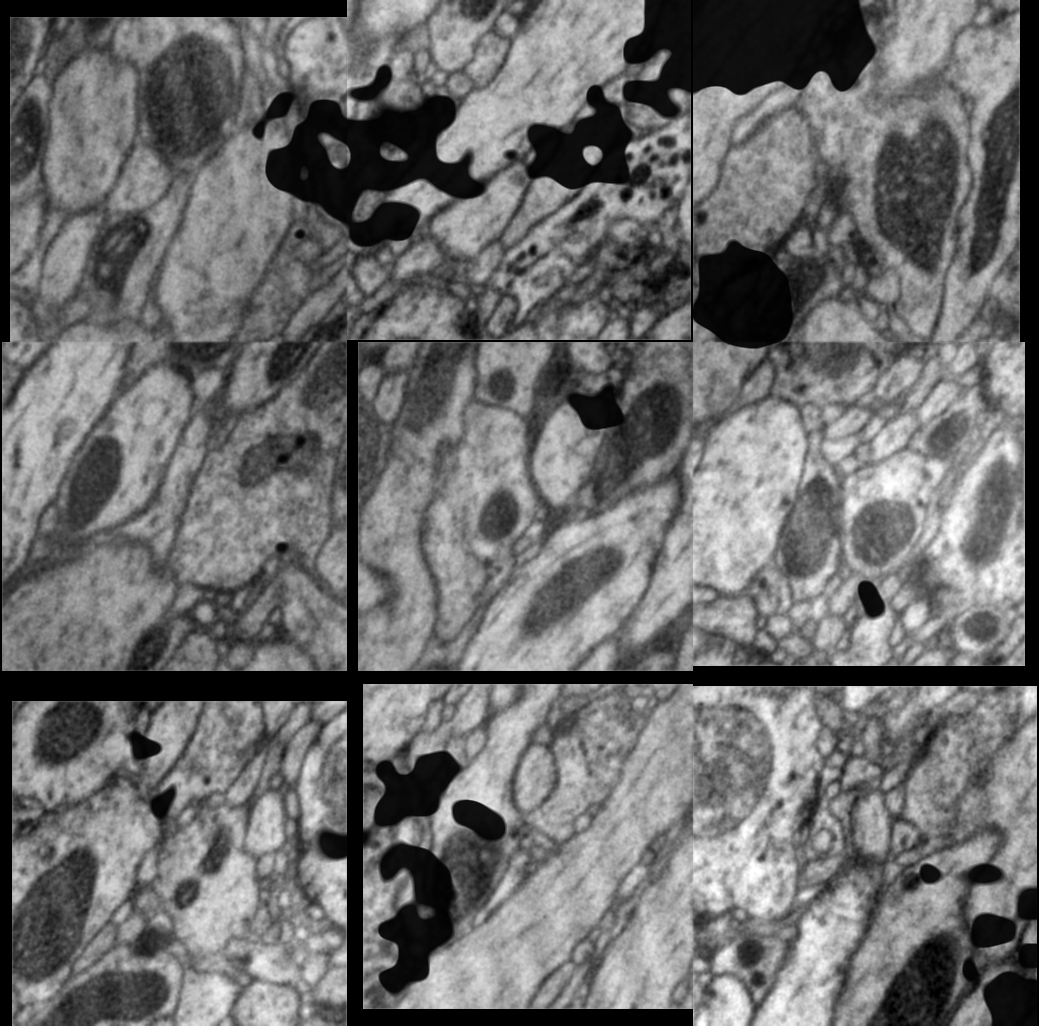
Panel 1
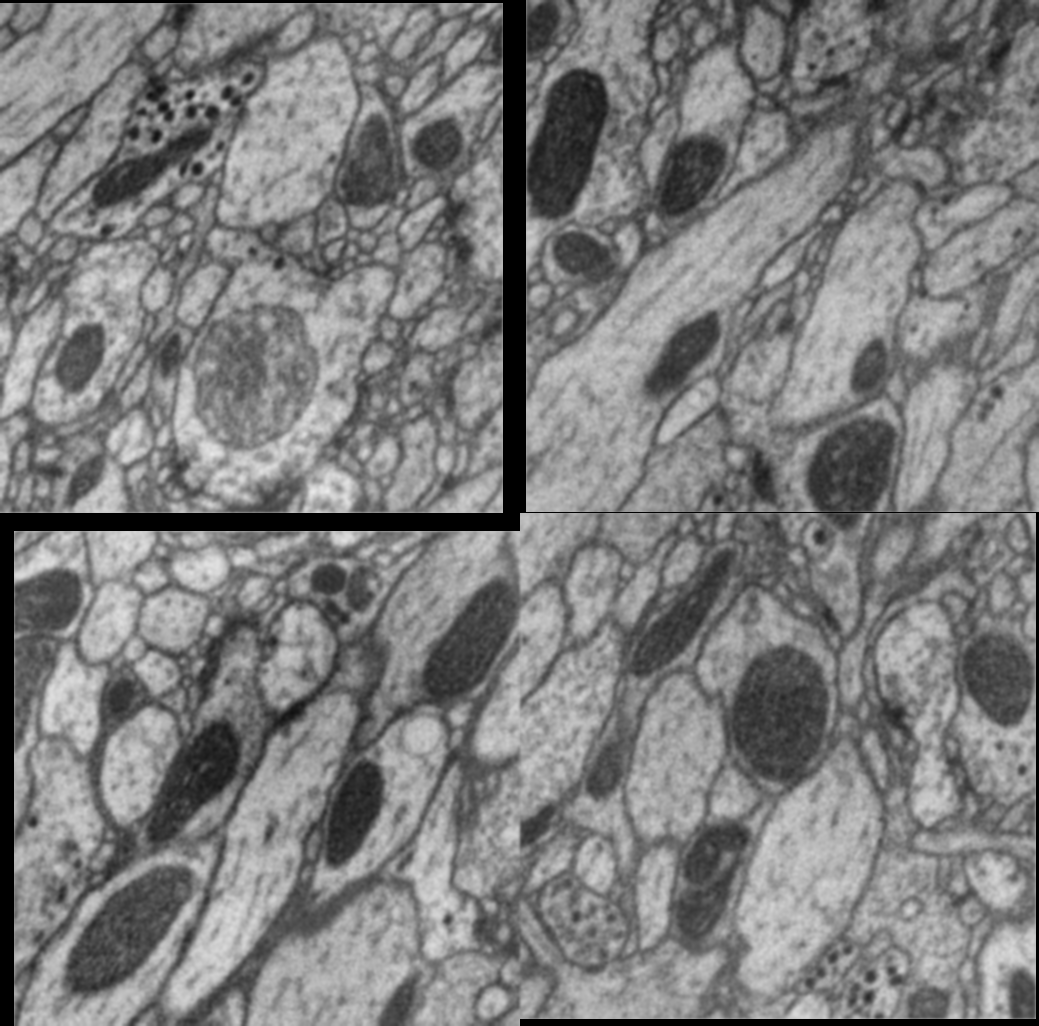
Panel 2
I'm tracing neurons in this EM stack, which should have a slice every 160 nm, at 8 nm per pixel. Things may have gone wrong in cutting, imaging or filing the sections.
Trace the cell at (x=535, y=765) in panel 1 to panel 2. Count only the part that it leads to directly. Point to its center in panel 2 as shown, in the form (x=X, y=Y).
(x=764, y=51)

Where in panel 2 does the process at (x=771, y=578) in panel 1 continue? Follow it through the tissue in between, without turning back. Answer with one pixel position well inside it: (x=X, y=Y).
(x=331, y=221)

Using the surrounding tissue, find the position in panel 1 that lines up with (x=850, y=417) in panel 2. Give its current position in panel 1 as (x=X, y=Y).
(x=916, y=140)

